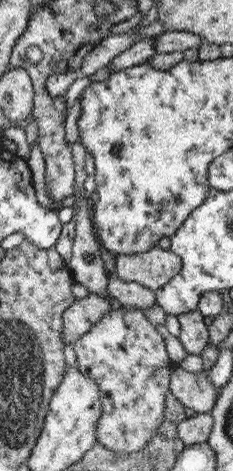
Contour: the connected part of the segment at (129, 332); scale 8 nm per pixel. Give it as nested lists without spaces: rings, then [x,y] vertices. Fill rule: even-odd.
[[[112,310],[98,324],[94,324],[82,338],[74,342],[76,366],[82,376],[94,380],[98,384],[98,392],[102,392],[102,418],[98,422],[98,444],[104,444],[108,450],[132,454],[148,444],[154,436],[154,430],[162,422],[164,410],[164,394],[168,390],[168,372],[170,360],[164,350],[162,336],[154,330],[154,326],[142,316],[140,310]]]

